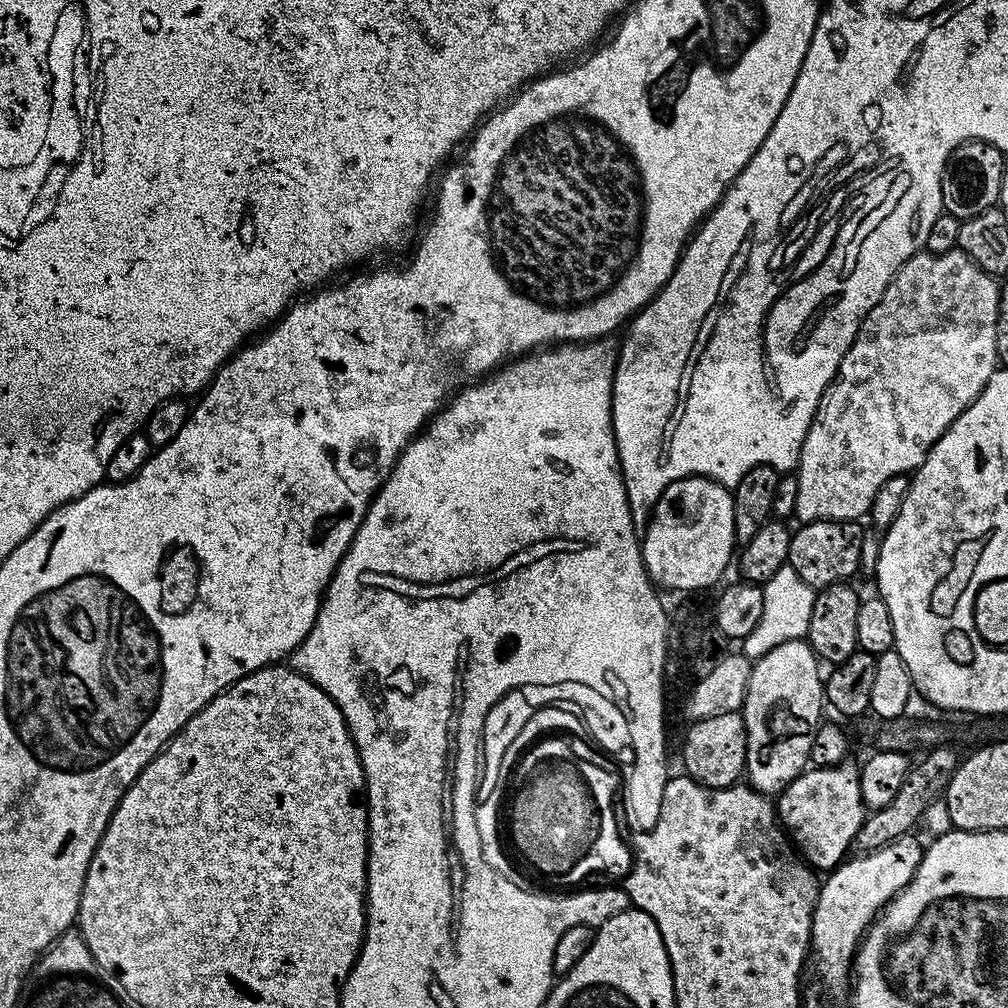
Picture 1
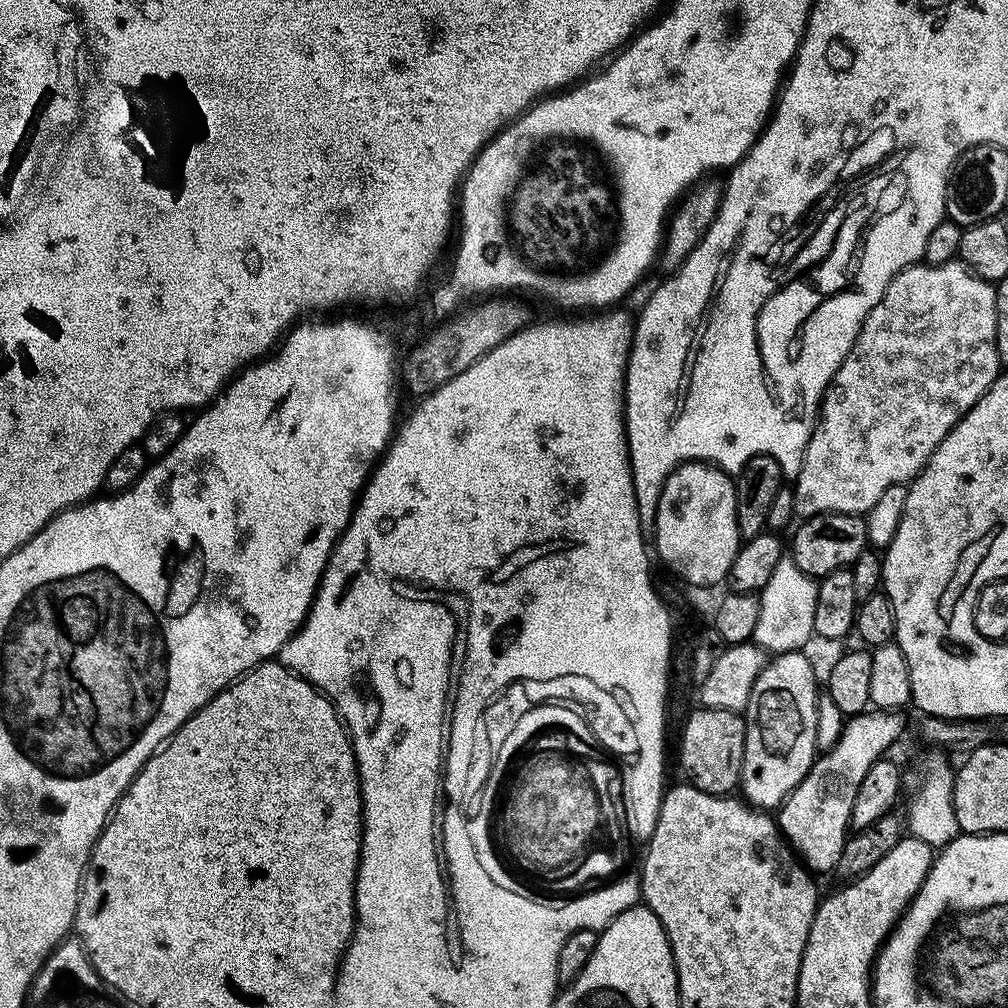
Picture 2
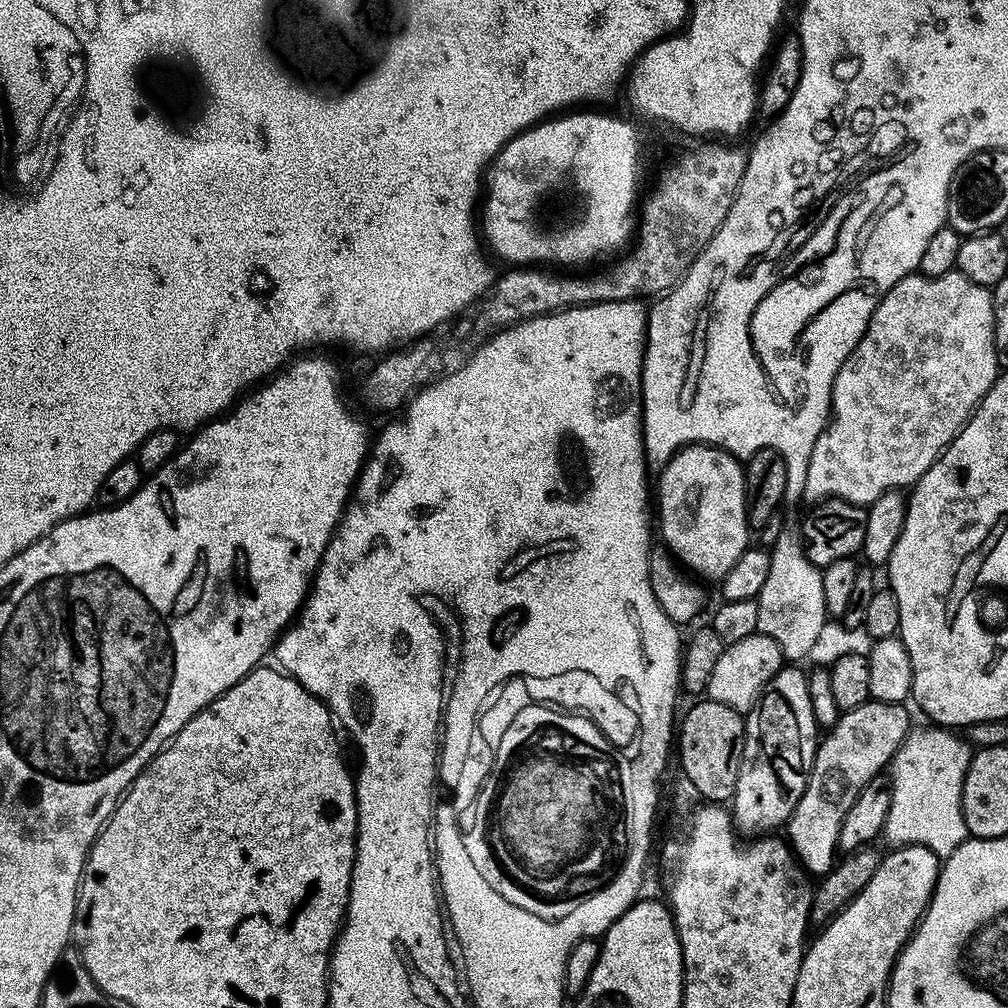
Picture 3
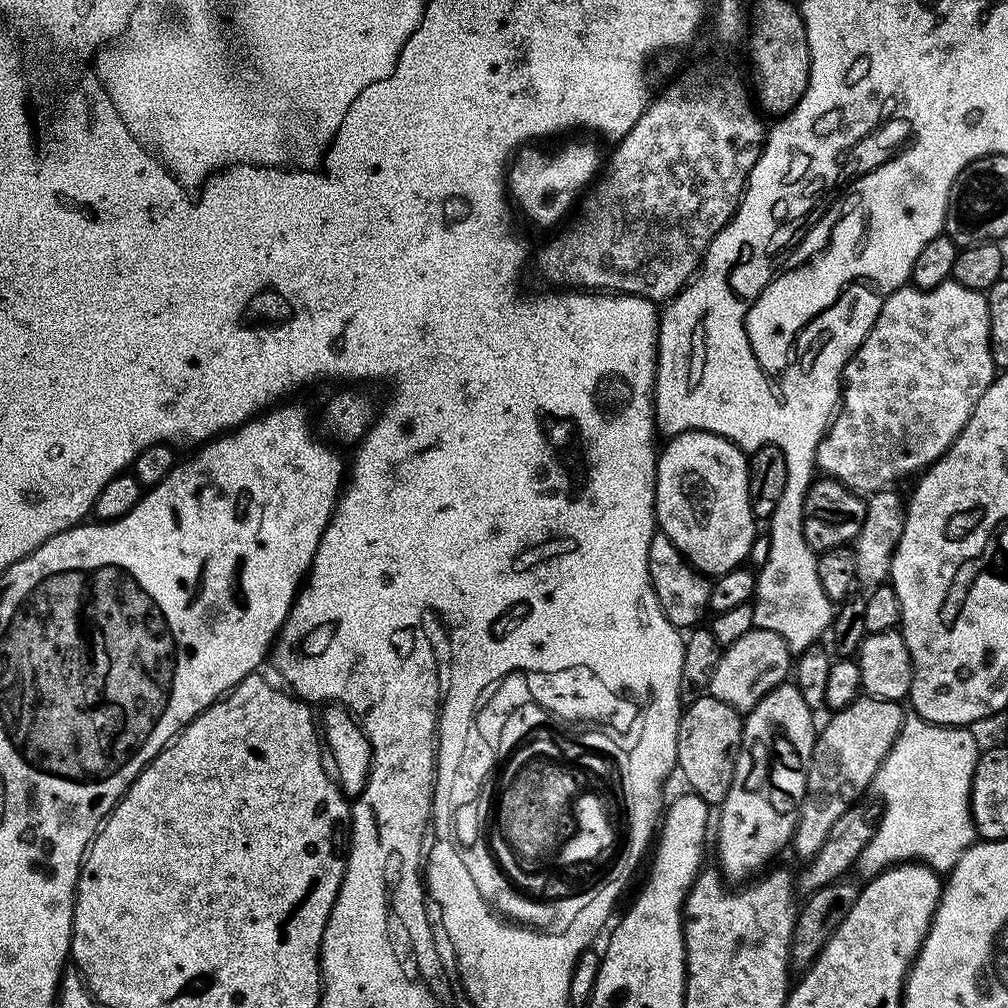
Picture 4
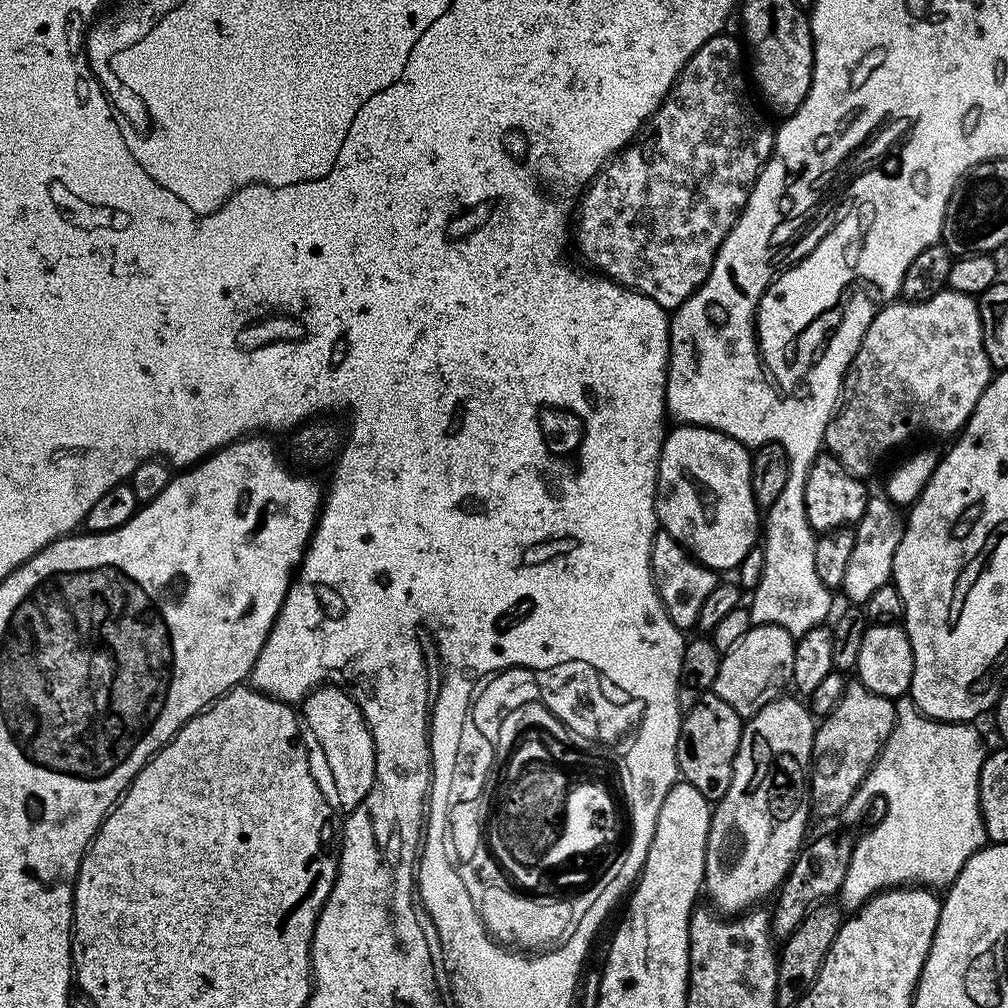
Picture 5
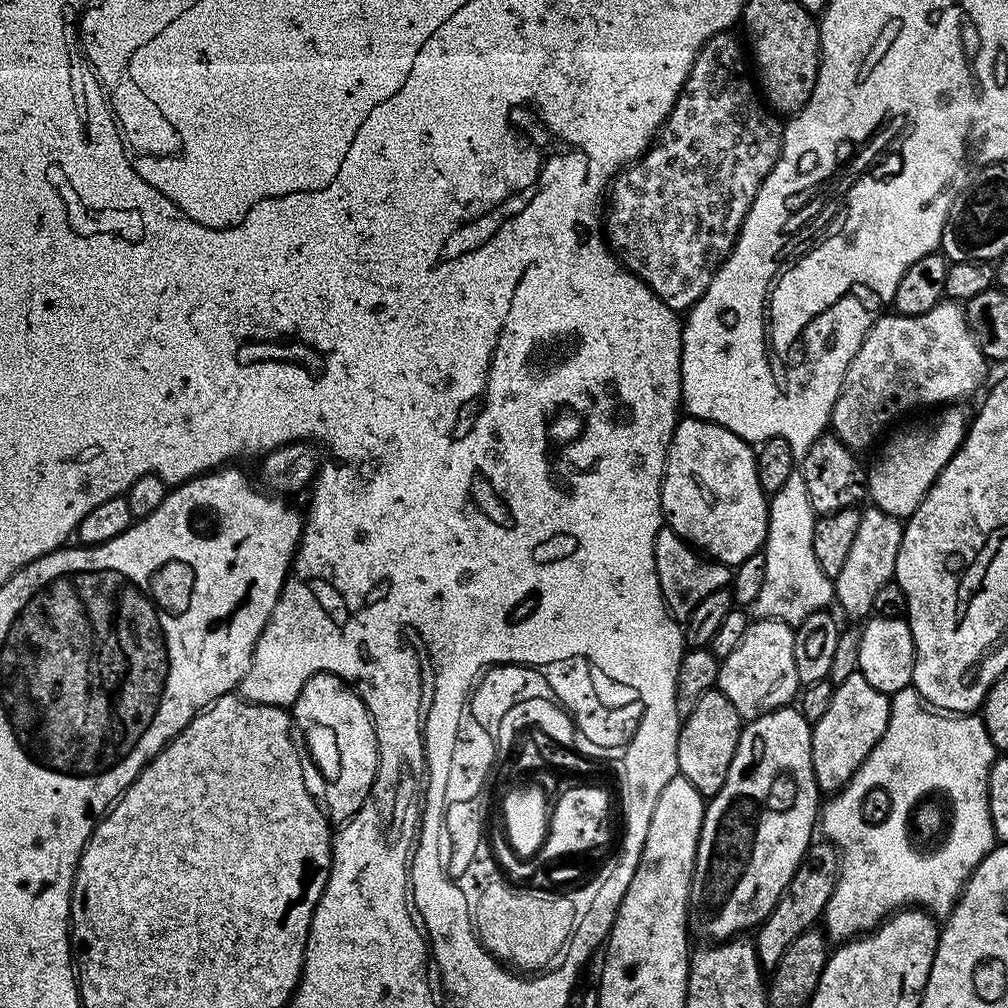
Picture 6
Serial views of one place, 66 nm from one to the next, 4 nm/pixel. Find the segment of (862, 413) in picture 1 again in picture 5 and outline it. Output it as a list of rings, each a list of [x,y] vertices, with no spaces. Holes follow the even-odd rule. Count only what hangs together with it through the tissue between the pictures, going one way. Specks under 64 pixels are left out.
[[[945,290],[934,294],[934,298],[930,298],[929,300],[885,304],[876,313],[874,322],[870,322],[870,330],[866,330],[866,338],[862,338],[862,346],[858,346],[858,354],[854,354],[852,364],[848,368],[848,373],[844,376],[842,403],[839,405],[836,415],[828,423],[828,429],[824,435],[823,447],[834,458],[838,458],[838,462],[842,462],[842,466],[846,466],[849,474],[861,478],[868,478],[868,475],[875,470],[876,463],[887,452],[894,451],[899,444],[906,443],[911,436],[916,436],[919,432],[925,432],[928,436],[955,437],[960,429],[963,428],[964,423],[972,417],[974,406],[978,406],[978,398],[982,398],[982,394],[986,390],[989,382],[992,381],[993,375],[994,369],[990,358],[986,354],[986,346],[984,345],[984,331],[980,325],[978,306],[973,297],[967,296],[966,294],[958,294],[951,290]]]

